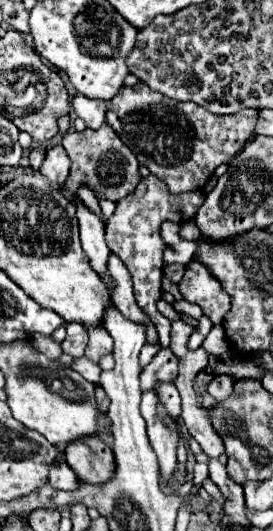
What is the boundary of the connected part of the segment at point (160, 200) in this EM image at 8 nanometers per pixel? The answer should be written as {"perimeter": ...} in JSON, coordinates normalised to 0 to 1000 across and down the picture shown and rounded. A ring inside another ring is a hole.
{"perimeter":[[[546,328],[538,335],[524,335],[509,343],[509,350],[487,365],[473,365],[465,373],[429,380],[421,403],[385,422],[392,463],[473,505],[480,524],[487,524],[495,565],[502,565],[509,580],[560,606],[597,655],[619,652],[626,606],[604,595],[590,595],[582,584],[575,584],[575,565],[590,557],[590,516],[597,516],[597,486],[590,482],[597,482],[597,471],[604,471],[604,456],[582,444],[582,426],[604,414],[626,414],[626,418],[700,414],[722,403],[722,395],[736,392],[736,384],[744,384],[744,362],[626,365],[626,362],[612,362],[612,354],[597,350],[597,343],[575,331]]]}

